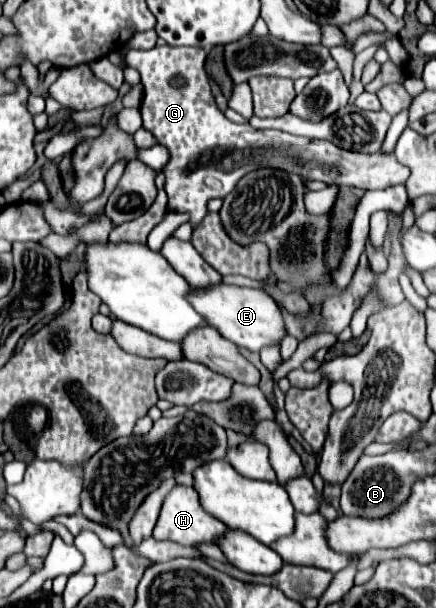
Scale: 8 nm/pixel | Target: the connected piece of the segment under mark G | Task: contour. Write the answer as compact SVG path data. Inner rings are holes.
M155 46L151 50L129 50L127 64L141 74L141 82L145 86L145 96L141 102L141 116L143 126L159 140L159 144L167 146L171 152L169 164L163 168L165 174L165 192L169 196L169 208L177 212L191 212L191 224L197 226L203 216L207 214L207 200L211 198L225 198L245 176L255 168L277 168L289 174L301 174L305 180L321 180L325 184L339 184L339 186L355 186L361 190L383 190L395 184L403 184L409 178L409 168L395 160L395 154L375 152L375 154L361 154L351 152L335 146L333 142L313 140L305 136L295 136L281 130L255 130L249 124L235 124L225 118L225 114L217 108L215 96L209 86L209 76L205 72L205 58L207 52L203 48L173 48L173 46ZM173 76L185 76L187 86L185 92L173 90L169 80Z

